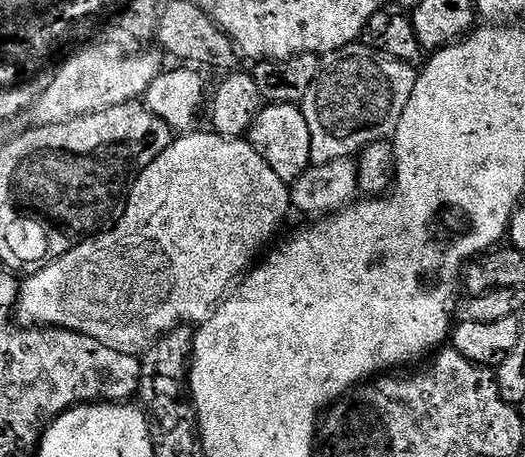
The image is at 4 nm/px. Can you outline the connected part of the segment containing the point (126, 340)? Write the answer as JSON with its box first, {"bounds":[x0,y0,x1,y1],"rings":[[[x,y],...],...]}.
{"bounds":[16,132,292,354],"rings":[[[190,132],[185,136],[175,137],[167,150],[156,160],[152,160],[152,164],[148,164],[148,168],[144,168],[141,174],[134,179],[128,191],[128,197],[125,199],[124,209],[109,229],[95,237],[86,239],[79,246],[74,246],[63,258],[56,258],[53,262],[45,263],[37,272],[31,273],[34,275],[27,282],[21,283],[16,303],[16,318],[19,323],[37,324],[42,328],[77,330],[79,334],[100,340],[100,344],[104,344],[108,348],[116,348],[123,350],[126,354],[134,354],[149,350],[159,338],[162,338],[170,330],[176,329],[179,324],[201,324],[210,318],[219,302],[231,293],[232,287],[239,281],[243,271],[255,261],[254,253],[273,236],[274,229],[285,220],[286,213],[291,213],[292,207],[290,186],[284,180],[280,180],[280,176],[276,176],[276,172],[272,172],[272,168],[268,168],[266,161],[251,148],[249,141],[242,138],[221,138],[220,135],[213,132],[194,133]]]}

